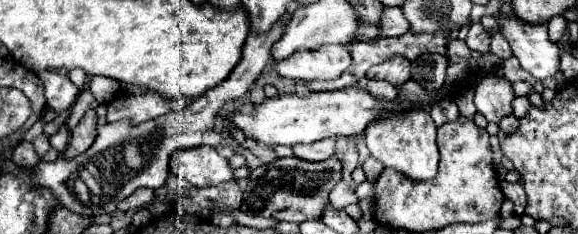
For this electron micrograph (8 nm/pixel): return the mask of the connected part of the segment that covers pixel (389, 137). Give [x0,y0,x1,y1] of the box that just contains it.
[364,111,438,181]

